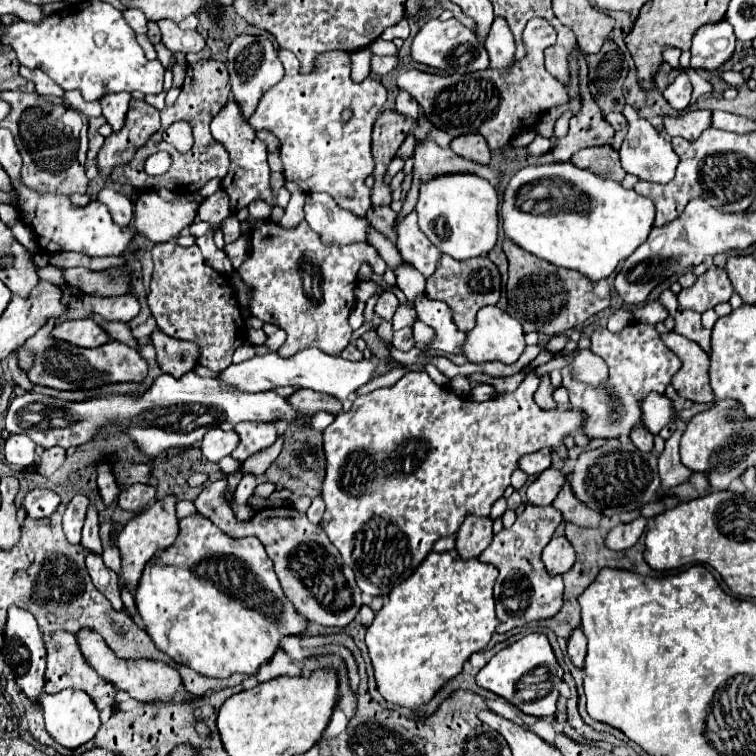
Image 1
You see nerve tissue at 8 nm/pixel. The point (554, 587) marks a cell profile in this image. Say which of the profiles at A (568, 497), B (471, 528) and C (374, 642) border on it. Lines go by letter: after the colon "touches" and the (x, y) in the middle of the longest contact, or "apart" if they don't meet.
A: touches (558, 511)
B: touches (487, 545)
C: touches (492, 590)

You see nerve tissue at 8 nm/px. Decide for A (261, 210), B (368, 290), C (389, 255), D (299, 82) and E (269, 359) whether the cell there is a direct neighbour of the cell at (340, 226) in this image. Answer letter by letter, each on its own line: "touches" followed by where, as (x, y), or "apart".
A: apart
B: apart
C: touches (366, 233)
D: touches (336, 203)
E: apart

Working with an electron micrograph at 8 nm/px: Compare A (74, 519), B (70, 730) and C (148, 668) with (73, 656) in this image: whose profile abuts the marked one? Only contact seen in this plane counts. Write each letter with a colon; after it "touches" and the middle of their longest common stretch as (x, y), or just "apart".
A: apart
B: touches (81, 690)
C: touches (92, 666)

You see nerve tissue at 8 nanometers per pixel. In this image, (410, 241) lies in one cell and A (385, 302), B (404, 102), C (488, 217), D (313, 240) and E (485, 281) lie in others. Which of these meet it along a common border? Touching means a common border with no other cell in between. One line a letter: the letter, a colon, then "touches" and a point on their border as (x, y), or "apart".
A: apart
B: apart
C: touches (425, 234)
D: apart
E: touches (435, 267)

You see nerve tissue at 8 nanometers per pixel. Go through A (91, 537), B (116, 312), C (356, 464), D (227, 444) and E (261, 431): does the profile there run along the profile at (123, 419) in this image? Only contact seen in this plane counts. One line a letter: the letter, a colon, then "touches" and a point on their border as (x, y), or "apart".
A: apart
B: apart
C: touches (330, 424)
D: touches (210, 430)
E: touches (252, 421)

